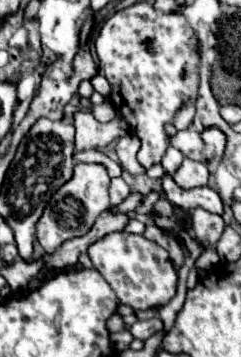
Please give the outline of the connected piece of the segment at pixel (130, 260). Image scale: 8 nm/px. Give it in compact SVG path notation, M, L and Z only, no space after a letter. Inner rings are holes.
M112 232L96 240L94 244L90 244L88 256L94 268L104 276L104 280L118 294L120 304L128 304L134 310L146 310L146 308L168 304L176 294L178 274L170 262L170 256L166 254L166 250L146 240L144 236Z

